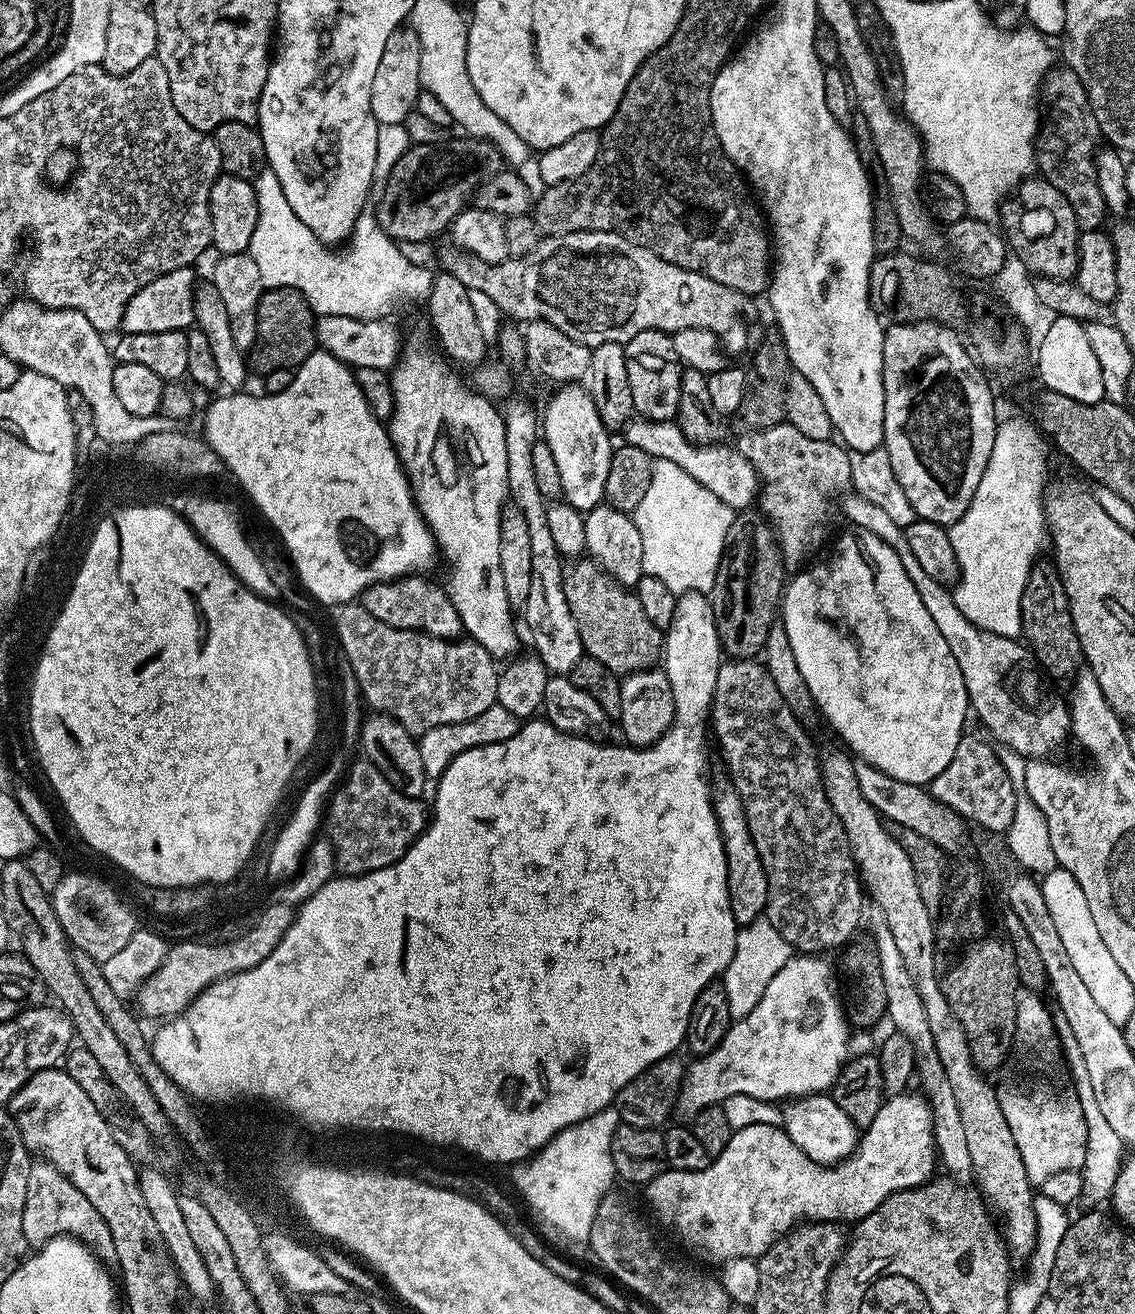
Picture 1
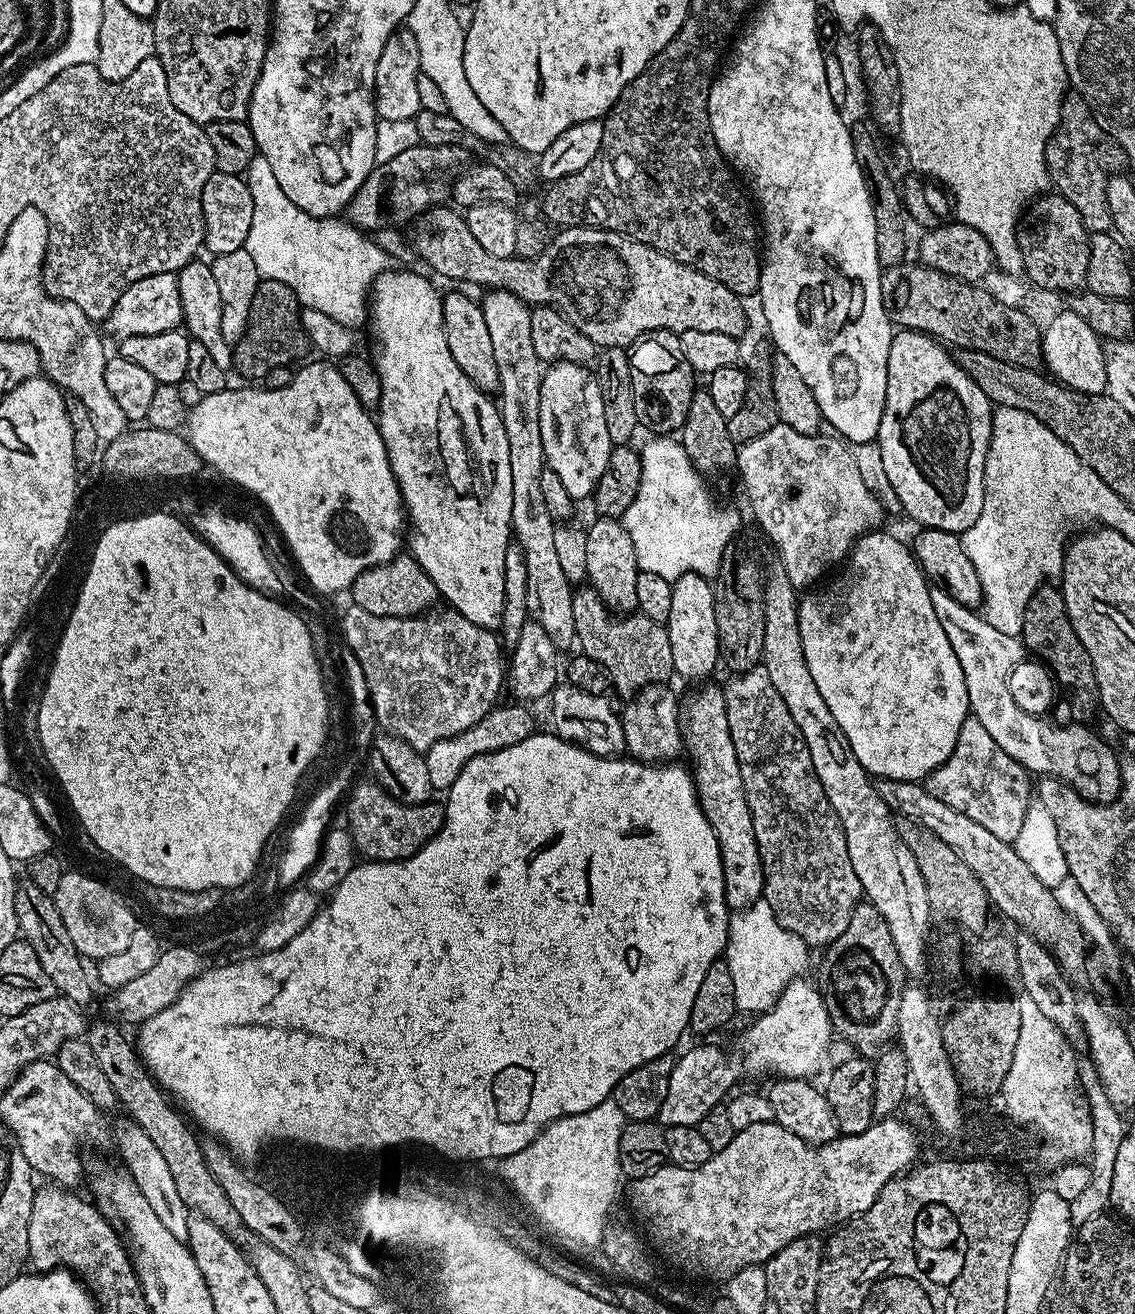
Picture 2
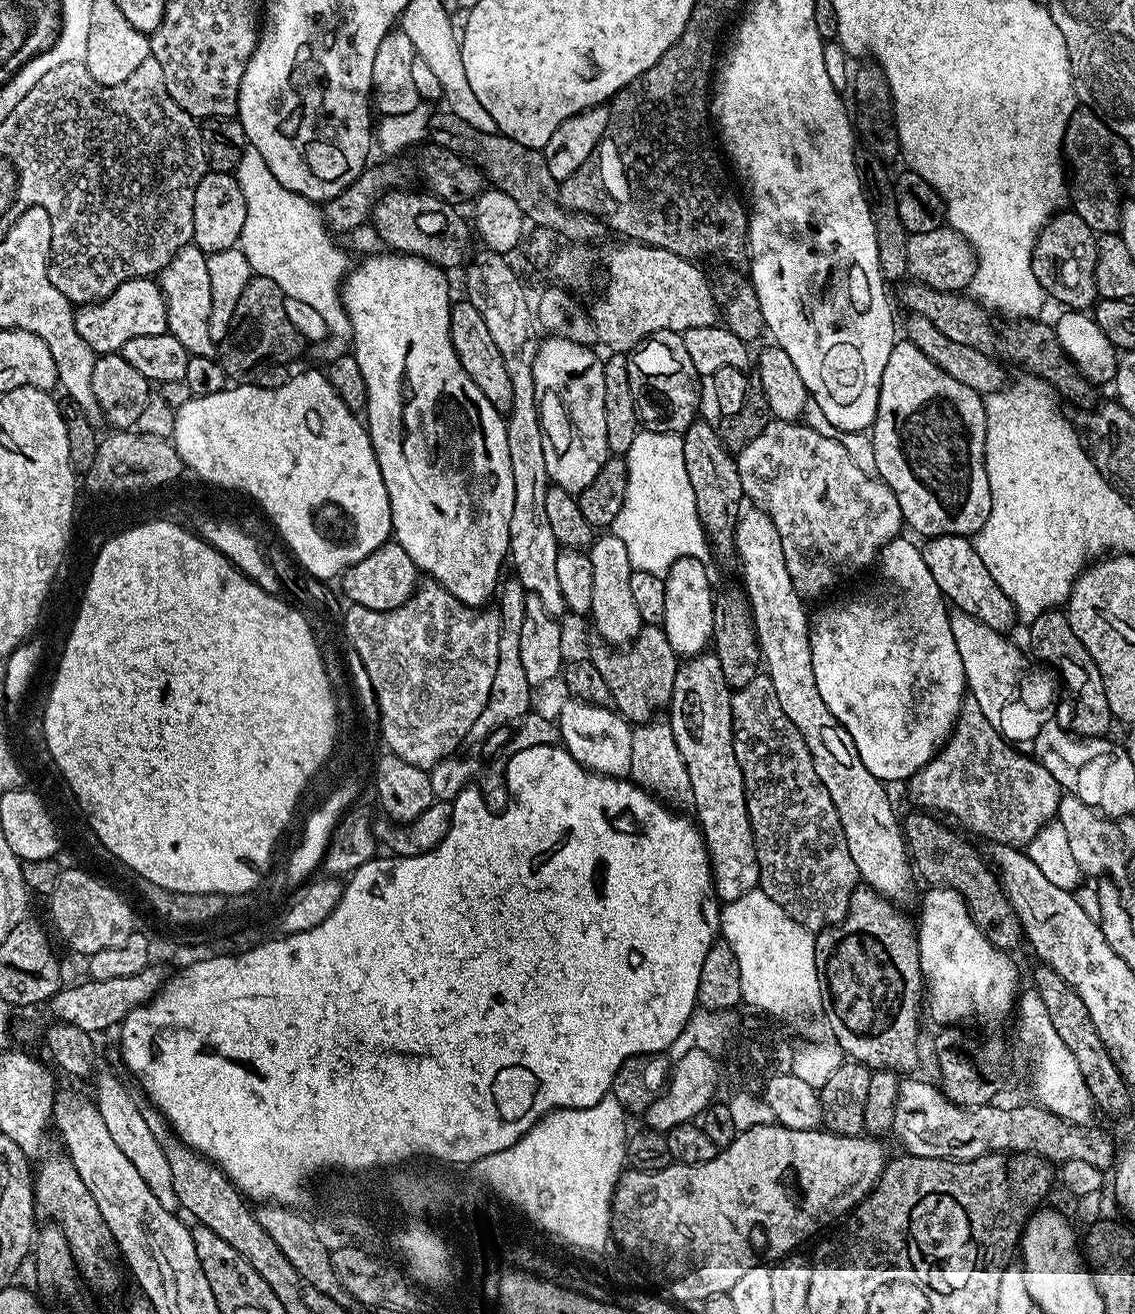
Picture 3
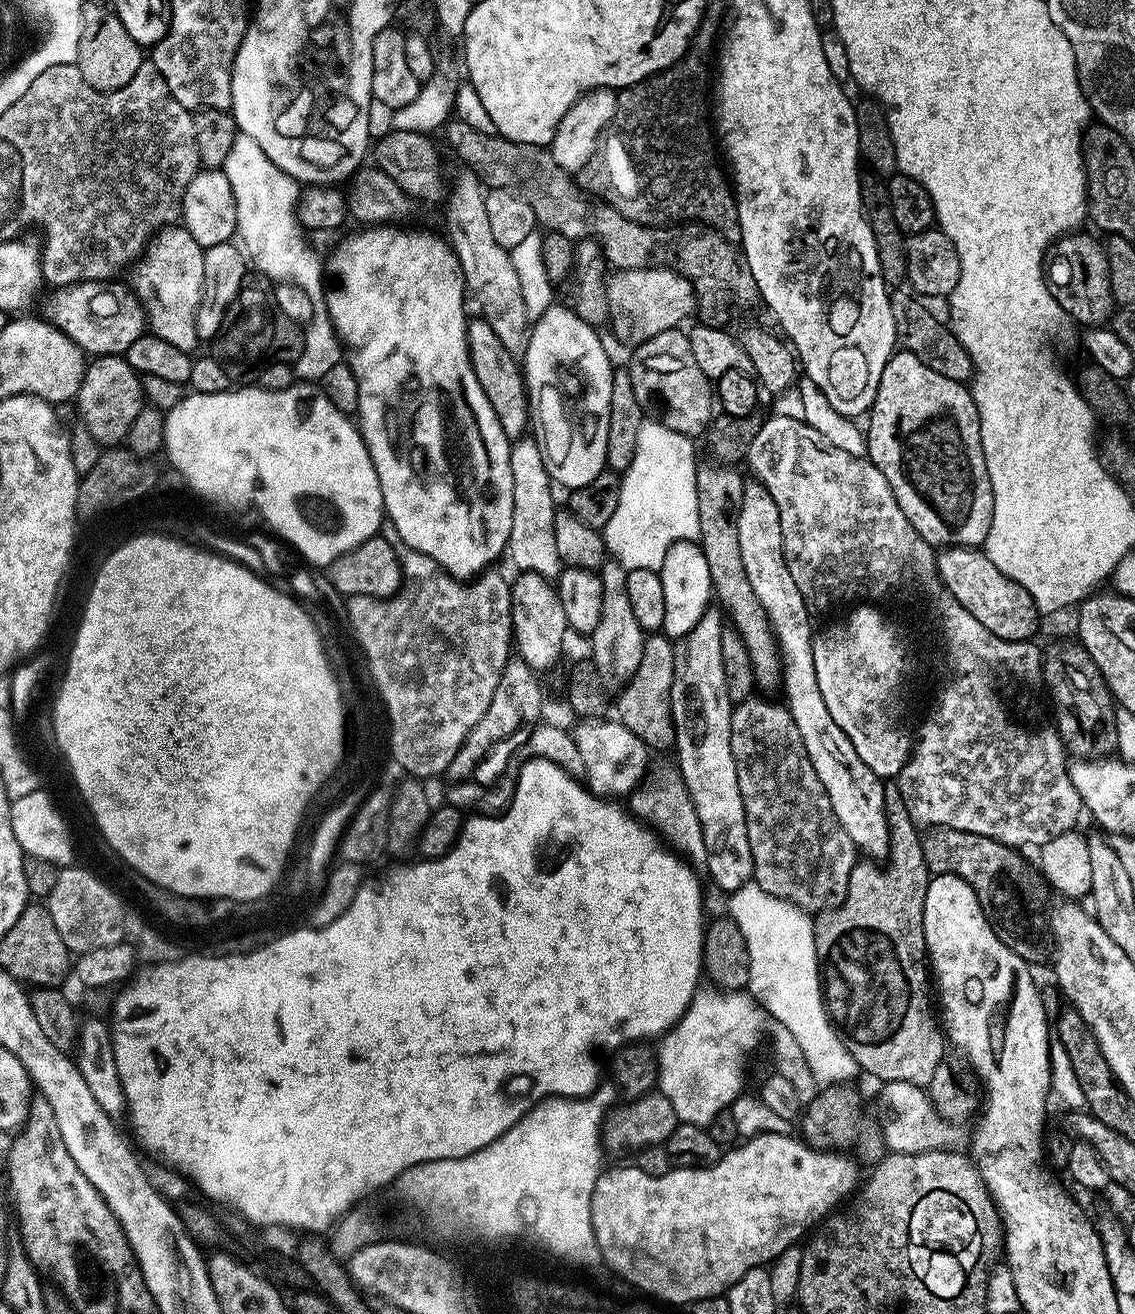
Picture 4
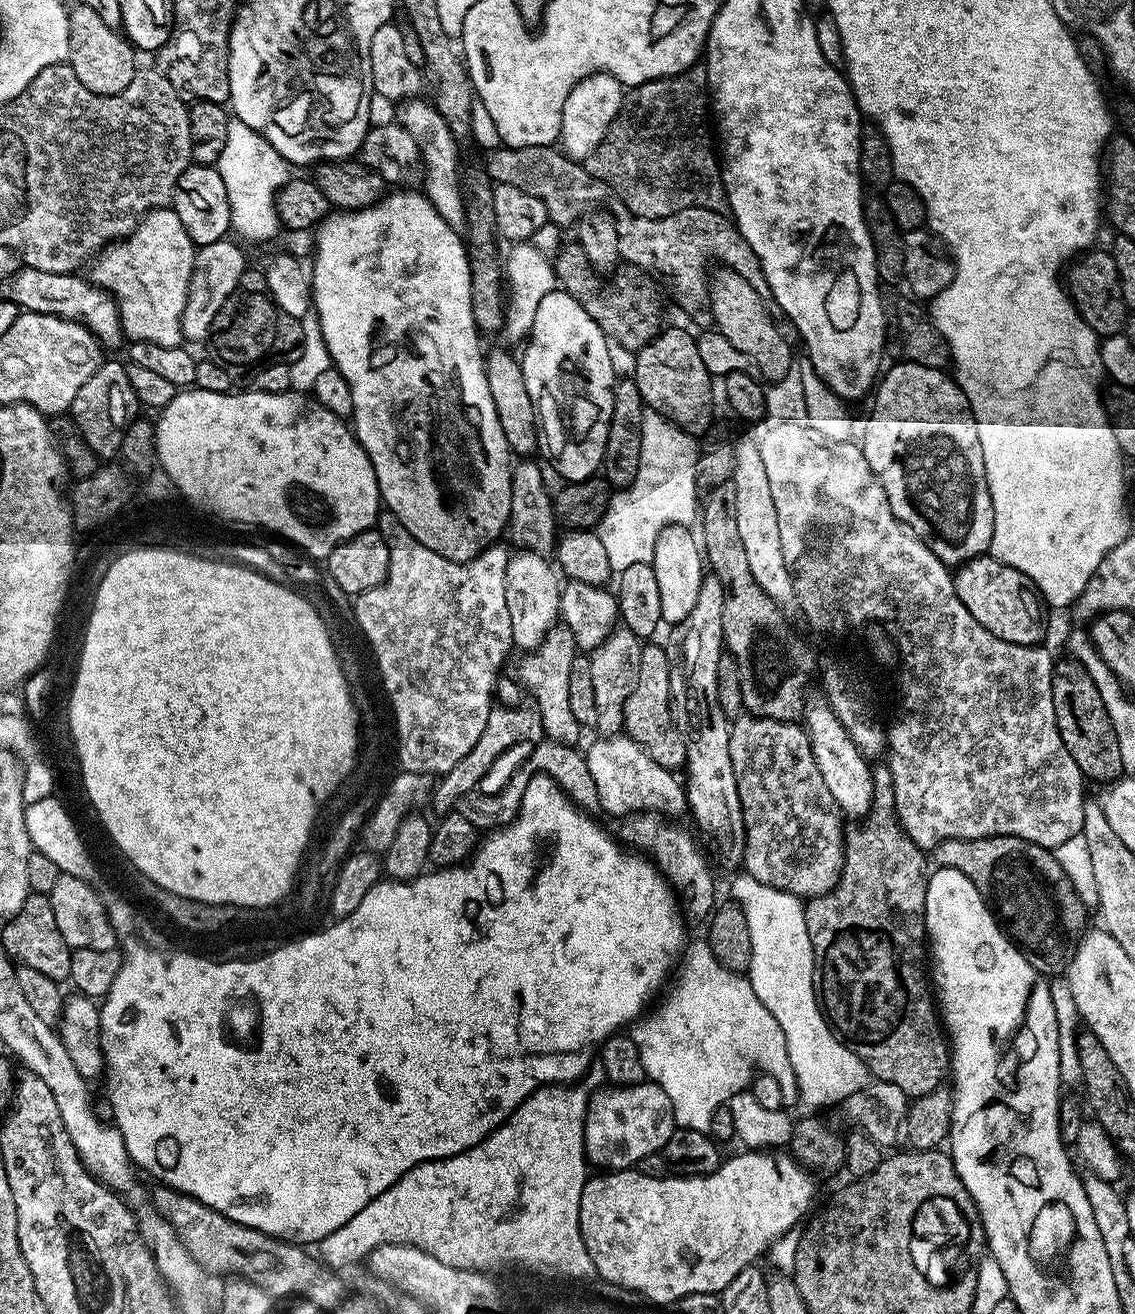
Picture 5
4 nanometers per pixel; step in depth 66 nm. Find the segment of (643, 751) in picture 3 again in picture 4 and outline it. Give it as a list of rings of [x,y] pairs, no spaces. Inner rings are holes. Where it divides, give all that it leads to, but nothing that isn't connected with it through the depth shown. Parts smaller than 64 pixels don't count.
[[[675,767],[653,771],[652,784],[645,783],[631,793],[630,808],[639,819],[647,822],[683,859],[693,866],[704,866],[707,862],[706,844],[703,841],[702,823],[695,804],[688,793],[686,782]]]

